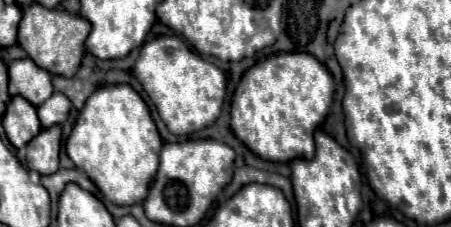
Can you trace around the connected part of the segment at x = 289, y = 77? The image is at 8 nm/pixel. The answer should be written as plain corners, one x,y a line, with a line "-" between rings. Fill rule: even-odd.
276,53
250,67
232,97
232,131
266,161
314,157
314,132
328,115
334,97
334,79
324,63
310,53

